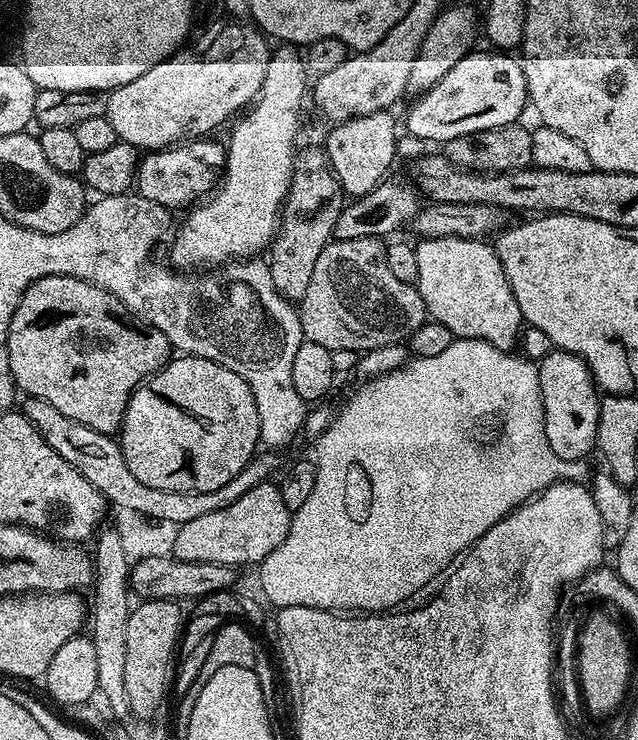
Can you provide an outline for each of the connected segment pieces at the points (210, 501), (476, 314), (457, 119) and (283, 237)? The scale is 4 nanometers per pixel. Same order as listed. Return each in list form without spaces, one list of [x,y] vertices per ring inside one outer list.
[[[28,396],[22,405],[22,411],[30,422],[42,434],[42,438],[70,466],[74,466],[81,474],[103,494],[105,501],[113,509],[133,509],[147,521],[159,522],[165,525],[174,522],[182,525],[194,522],[194,518],[202,518],[202,514],[210,514],[213,510],[222,510],[230,506],[230,502],[238,502],[246,490],[254,490],[254,486],[265,483],[268,476],[276,468],[277,453],[264,450],[253,456],[250,463],[245,466],[226,486],[218,486],[218,490],[194,490],[193,492],[175,492],[174,490],[158,490],[154,486],[146,486],[146,482],[138,482],[130,466],[126,466],[126,458],[122,454],[119,443],[112,436],[102,434],[98,430],[90,430],[90,426],[82,426],[82,422],[74,422],[74,418],[66,418],[50,402],[42,402],[42,398]]]
[[[443,236],[442,238],[424,238],[416,244],[418,254],[418,278],[415,286],[420,292],[422,302],[426,306],[429,317],[441,323],[461,340],[485,340],[503,352],[515,349],[516,339],[520,336],[520,328],[525,327],[522,310],[518,310],[518,302],[514,298],[514,290],[510,290],[510,282],[502,270],[502,262],[498,262],[498,254],[491,243],[483,239],[467,240],[461,236]]]
[[[500,50],[469,52],[458,66],[454,66],[439,82],[434,82],[425,92],[419,93],[416,100],[408,108],[408,132],[416,140],[433,140],[437,146],[443,146],[449,140],[469,136],[482,130],[490,130],[498,126],[517,123],[521,119],[524,107],[529,107],[528,87],[524,77],[523,63],[515,55],[505,54]]]
[[[323,147],[308,148],[305,152],[304,149],[297,151],[292,167],[292,185],[284,199],[276,239],[270,245],[272,260],[268,264],[278,294],[288,301],[298,302],[306,294],[314,262],[318,262],[318,254],[322,254],[326,245],[332,243],[334,222],[338,222],[338,214],[345,203],[340,184],[332,175],[332,167],[328,165]]]

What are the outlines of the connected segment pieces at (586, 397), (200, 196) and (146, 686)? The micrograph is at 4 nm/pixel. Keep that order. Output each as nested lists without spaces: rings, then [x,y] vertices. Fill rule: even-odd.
[[[559,350],[549,353],[549,356],[538,360],[546,442],[550,442],[550,447],[554,449],[554,454],[558,454],[558,458],[584,460],[587,452],[596,448],[600,393],[592,380],[588,363],[581,356]]]
[[[216,138],[185,140],[183,144],[141,155],[136,166],[135,191],[169,210],[187,209],[203,200],[216,187],[224,171],[225,145],[212,139]]]
[[[144,600],[133,607],[126,622],[126,698],[135,719],[151,721],[155,711],[169,699],[168,691],[172,688],[172,675],[176,672],[176,656],[182,635],[180,608],[181,605],[174,600]]]

